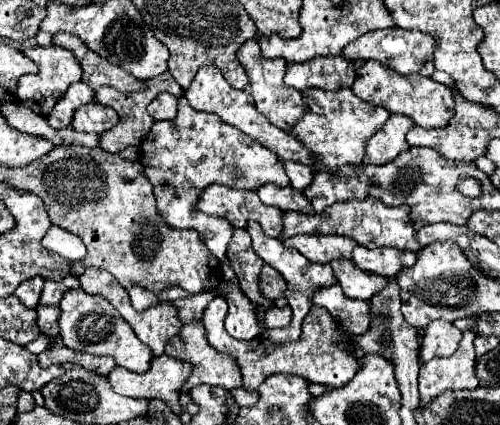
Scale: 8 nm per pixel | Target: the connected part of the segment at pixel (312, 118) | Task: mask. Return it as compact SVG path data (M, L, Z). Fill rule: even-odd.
M350 89L304 91L302 95L306 99L306 113L288 133L296 135L296 139L300 139L300 143L304 143L312 155L316 155L312 165L314 171L320 173L328 167L364 165L366 143L376 131L382 129L390 113L384 107L376 107L358 99Z

